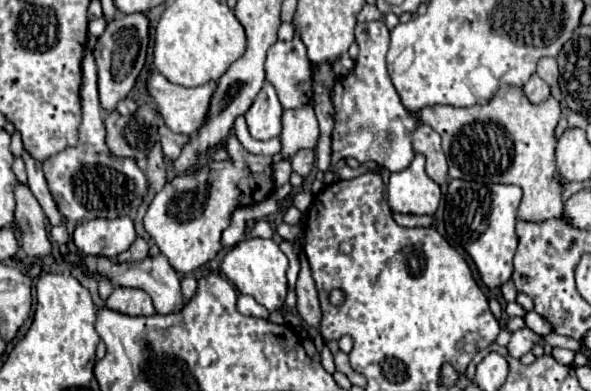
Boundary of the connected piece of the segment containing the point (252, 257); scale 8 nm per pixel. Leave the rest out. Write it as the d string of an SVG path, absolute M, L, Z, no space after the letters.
M260 237L244 239L226 253L220 269L226 275L226 279L236 285L240 293L252 295L268 311L280 309L284 305L288 291L288 281L286 281L288 257L280 251L280 247L272 239L260 239Z

